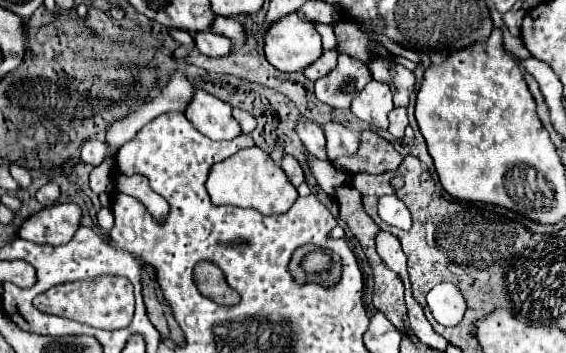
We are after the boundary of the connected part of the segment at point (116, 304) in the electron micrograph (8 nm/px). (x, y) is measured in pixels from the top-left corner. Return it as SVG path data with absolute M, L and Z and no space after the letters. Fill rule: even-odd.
M100 275L100 277L84 279L84 281L58 285L36 296L33 305L42 313L74 319L98 329L124 329L130 325L134 315L132 285L126 277L118 277L118 275Z

